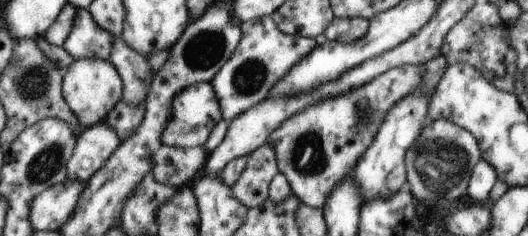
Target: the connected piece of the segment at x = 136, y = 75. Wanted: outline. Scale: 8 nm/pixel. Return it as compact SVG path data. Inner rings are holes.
M116 37L109 61L123 79L123 102L132 107L144 103L155 76L147 58L132 50L121 37Z

